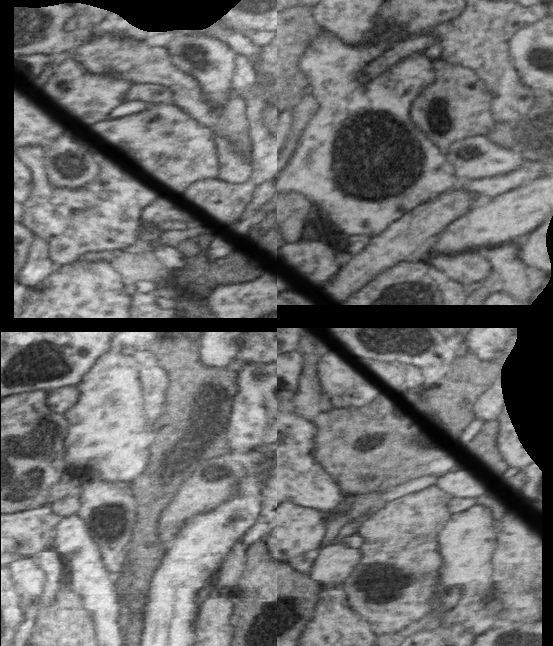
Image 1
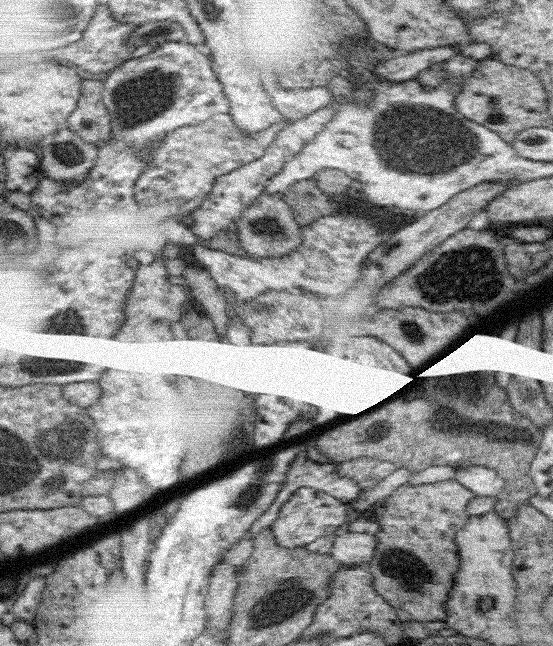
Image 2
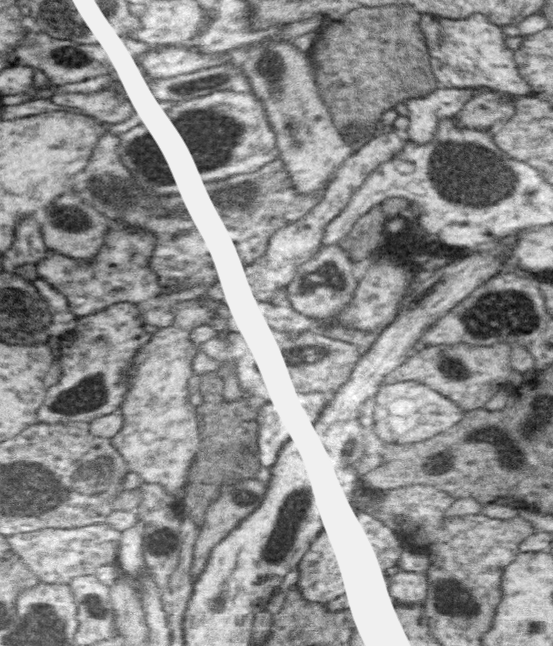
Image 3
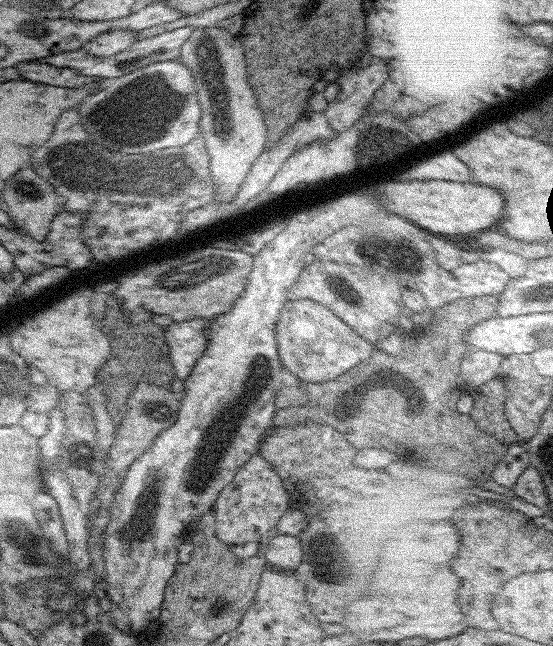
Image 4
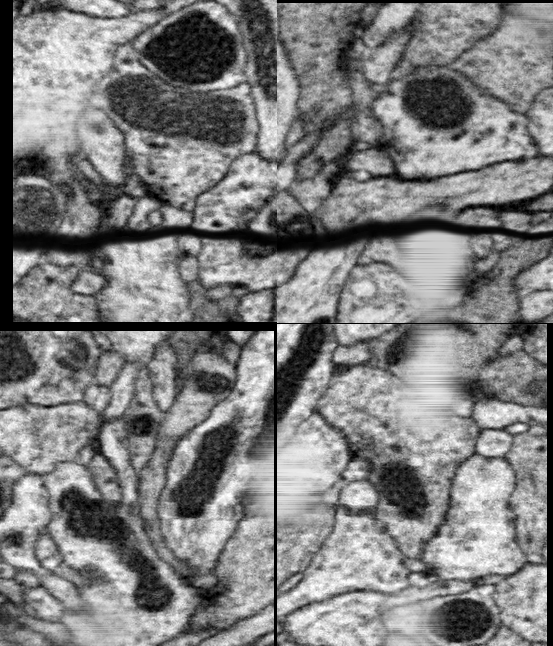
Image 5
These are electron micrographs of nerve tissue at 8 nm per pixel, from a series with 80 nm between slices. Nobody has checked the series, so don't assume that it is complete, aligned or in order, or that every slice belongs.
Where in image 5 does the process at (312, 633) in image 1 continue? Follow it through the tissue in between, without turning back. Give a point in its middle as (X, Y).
(359, 556)

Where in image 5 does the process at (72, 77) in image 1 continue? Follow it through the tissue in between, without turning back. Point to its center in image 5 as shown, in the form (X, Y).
(104, 6)

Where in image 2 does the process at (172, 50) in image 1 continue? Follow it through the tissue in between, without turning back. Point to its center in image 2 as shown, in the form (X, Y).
(220, 15)

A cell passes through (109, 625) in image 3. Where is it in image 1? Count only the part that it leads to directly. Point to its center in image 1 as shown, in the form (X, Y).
(28, 580)

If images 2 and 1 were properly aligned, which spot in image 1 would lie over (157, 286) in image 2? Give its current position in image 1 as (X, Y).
(148, 309)

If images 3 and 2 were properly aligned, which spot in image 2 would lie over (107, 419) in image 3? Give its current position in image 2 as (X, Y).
(76, 386)

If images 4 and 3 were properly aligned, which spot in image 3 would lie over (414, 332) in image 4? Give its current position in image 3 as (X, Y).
(520, 388)

